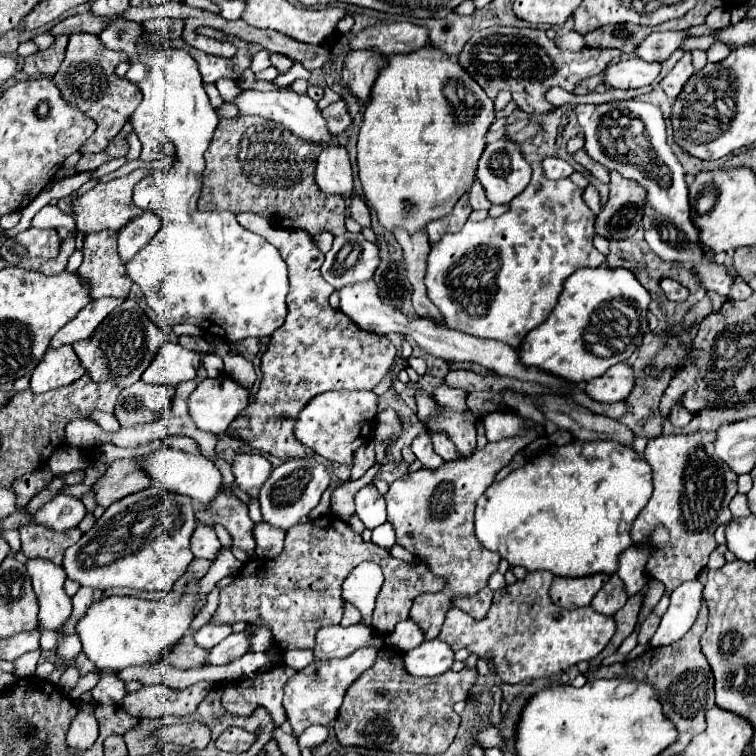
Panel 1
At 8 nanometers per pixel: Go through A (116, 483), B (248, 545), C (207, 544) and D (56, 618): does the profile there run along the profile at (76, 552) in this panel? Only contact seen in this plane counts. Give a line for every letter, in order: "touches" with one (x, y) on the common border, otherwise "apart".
A: touches (128, 494)
B: touches (195, 516)
C: touches (189, 541)
D: touches (64, 571)

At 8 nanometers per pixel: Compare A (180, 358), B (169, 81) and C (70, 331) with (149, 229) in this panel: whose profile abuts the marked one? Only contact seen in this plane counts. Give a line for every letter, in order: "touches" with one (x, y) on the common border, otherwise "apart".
A: apart
B: touches (147, 242)
C: apart

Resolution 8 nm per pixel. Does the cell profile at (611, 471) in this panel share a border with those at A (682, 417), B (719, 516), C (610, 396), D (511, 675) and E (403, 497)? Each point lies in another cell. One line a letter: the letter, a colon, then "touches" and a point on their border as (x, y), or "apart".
A: apart
B: touches (648, 499)
C: apart
D: touches (542, 570)
E: touches (474, 529)

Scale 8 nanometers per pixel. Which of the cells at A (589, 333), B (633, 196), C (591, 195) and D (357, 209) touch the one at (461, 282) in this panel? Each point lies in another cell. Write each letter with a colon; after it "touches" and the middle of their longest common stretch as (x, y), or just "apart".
A: touches (556, 301)
B: touches (593, 224)
C: touches (586, 203)
D: apart

